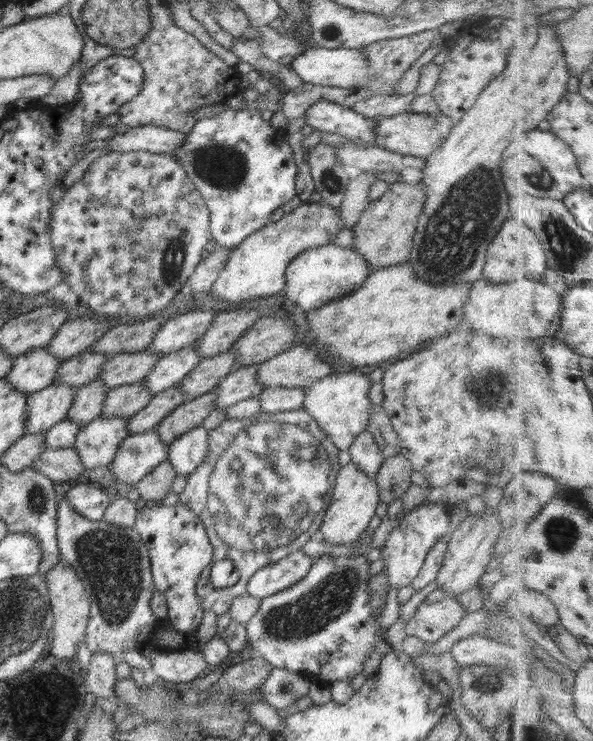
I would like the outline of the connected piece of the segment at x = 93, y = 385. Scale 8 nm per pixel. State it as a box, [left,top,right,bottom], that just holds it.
[66,379,109,427]

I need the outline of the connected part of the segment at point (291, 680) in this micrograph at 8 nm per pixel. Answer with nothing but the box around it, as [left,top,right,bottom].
[258,667,308,709]

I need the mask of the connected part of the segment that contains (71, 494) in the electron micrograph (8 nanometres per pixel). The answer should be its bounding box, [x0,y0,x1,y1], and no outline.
[66,482,109,521]

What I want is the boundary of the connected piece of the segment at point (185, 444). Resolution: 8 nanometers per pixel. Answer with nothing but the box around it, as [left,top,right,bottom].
[167,424,208,476]

